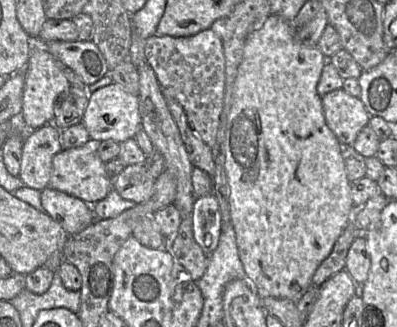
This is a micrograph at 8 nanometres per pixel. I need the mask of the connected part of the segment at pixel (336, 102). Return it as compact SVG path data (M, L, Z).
M342 88L325 94L322 106L326 124L341 145L352 145L373 117L360 98L351 96Z

